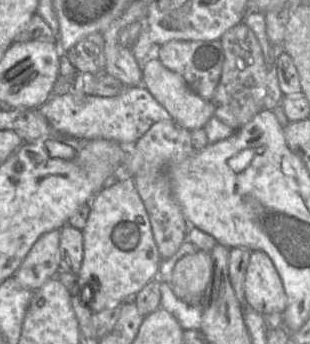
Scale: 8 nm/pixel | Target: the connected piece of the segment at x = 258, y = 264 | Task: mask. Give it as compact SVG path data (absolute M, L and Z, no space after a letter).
M254 250L250 253L244 292L247 305L262 315L283 313L286 308L287 296L282 280L263 251Z

